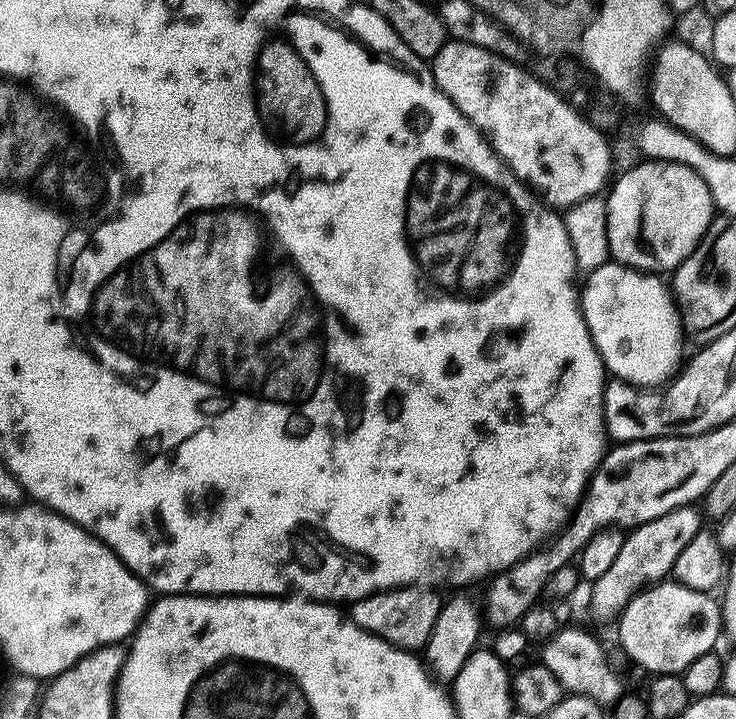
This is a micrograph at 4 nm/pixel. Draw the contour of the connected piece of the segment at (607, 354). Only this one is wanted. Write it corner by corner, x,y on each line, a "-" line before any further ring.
609,262
601,266
601,268
595,268
593,272
587,273
585,282
582,284
582,295
580,296
580,306
584,314
584,321
588,323
588,333
592,336
592,341
596,344
596,352
602,359
604,359
604,367
609,373
612,372
617,381
631,384
633,386
639,386
645,390
651,389
653,386
664,386
669,383
677,375
678,369
681,367
682,359
680,355
684,352
684,336
686,340
686,328
682,323
682,313
674,299
673,293
670,291
669,285
664,284
659,275
649,274
639,271
634,268
627,268
624,264
618,264
615,262

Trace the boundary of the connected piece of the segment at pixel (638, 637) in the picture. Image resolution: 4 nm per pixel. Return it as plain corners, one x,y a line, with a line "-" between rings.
679,582
651,585
636,596
618,617
620,644
640,668
651,674
680,674
700,655
712,652
720,630
720,604
711,595

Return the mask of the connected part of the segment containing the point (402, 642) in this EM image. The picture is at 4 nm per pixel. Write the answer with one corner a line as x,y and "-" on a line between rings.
413,586
410,588
393,588
390,592
376,592
365,600
357,600
351,605
350,618
359,628
367,630
371,636
403,649
408,653
415,653
415,648
427,649
428,639
434,630
434,622
438,618
442,607
437,593
427,586

